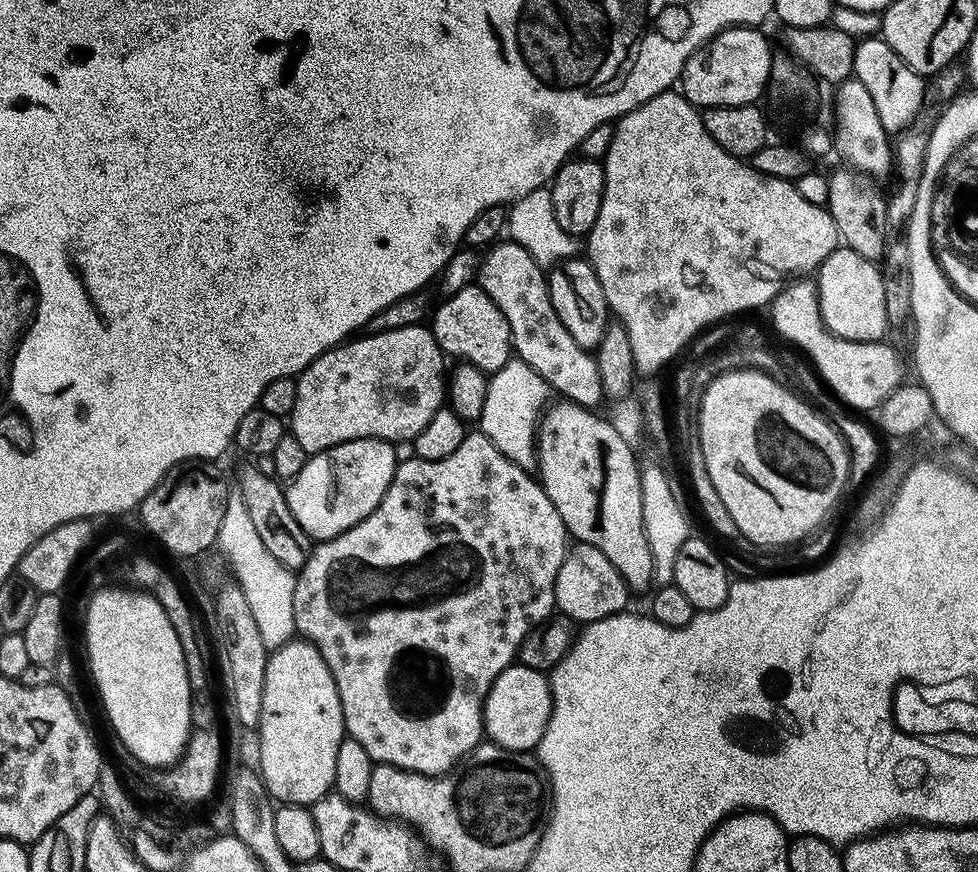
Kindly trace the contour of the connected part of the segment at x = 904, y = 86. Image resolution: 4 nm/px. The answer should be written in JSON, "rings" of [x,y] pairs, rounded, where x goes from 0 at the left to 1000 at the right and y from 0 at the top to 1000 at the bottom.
{"rings":[[[902,44],[880,45],[875,52],[873,67],[873,87],[885,99],[894,112],[895,125],[901,136],[902,144],[909,154],[919,154],[931,148],[937,132],[945,124],[945,101],[947,106],[946,88],[940,87],[918,62],[914,62],[907,48]]]}

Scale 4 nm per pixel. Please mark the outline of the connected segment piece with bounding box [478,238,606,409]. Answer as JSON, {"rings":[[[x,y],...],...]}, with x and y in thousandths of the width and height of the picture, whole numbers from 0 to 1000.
{"rings":[[[515,273],[494,290],[489,315],[490,329],[513,356],[521,374],[527,407],[560,439],[561,446],[574,450],[578,460],[608,469],[620,451],[609,419],[608,407],[591,397],[575,374],[560,336],[560,319],[555,306],[524,273]]]}

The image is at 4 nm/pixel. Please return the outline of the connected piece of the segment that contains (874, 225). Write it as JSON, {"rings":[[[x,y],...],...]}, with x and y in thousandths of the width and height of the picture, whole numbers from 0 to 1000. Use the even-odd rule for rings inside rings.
{"rings":[[[859,190],[855,198],[847,202],[849,222],[845,235],[847,244],[853,250],[856,264],[864,284],[872,284],[881,296],[893,300],[904,297],[904,290],[908,288],[910,263],[906,241],[908,232],[905,221],[900,221],[896,213],[897,208],[893,203],[876,197],[874,193]]]}

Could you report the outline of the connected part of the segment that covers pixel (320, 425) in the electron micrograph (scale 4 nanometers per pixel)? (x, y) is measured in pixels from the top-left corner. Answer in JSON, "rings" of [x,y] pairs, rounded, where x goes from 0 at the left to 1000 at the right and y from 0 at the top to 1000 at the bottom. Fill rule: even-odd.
{"rings":[[[424,372],[375,384],[369,390],[360,388],[336,399],[303,431],[305,461],[301,461],[297,478],[297,498],[305,502],[309,516],[316,521],[332,518],[350,507],[366,502],[387,502],[402,507],[424,506],[425,499],[436,490],[436,484],[440,484],[440,479],[444,479],[444,475],[455,462],[456,409],[448,397],[441,375]]]}

